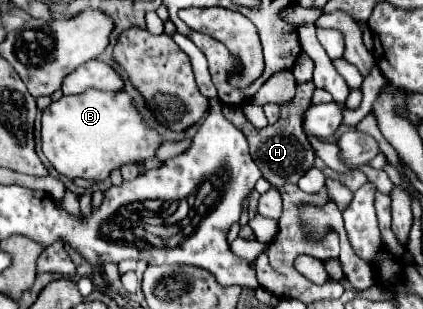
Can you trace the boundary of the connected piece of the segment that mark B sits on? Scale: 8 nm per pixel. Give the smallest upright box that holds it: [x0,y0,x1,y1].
[42,90,164,182]

